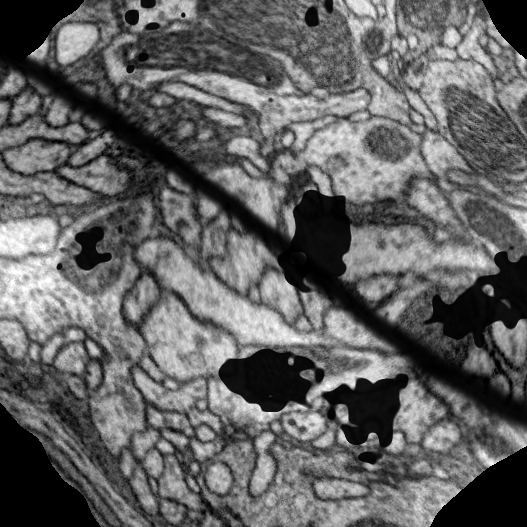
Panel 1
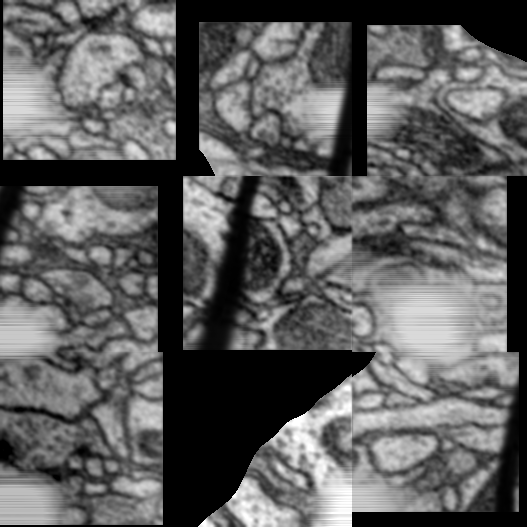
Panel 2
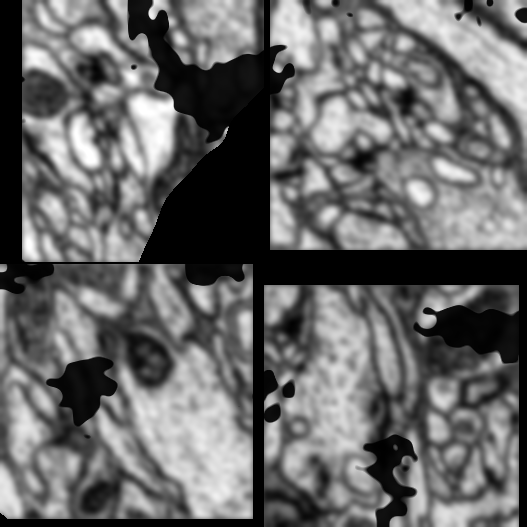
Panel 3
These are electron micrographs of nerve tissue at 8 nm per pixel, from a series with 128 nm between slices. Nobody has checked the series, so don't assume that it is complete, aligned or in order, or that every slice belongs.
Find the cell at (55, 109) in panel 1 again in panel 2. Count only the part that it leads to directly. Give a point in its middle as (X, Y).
(373, 400)

